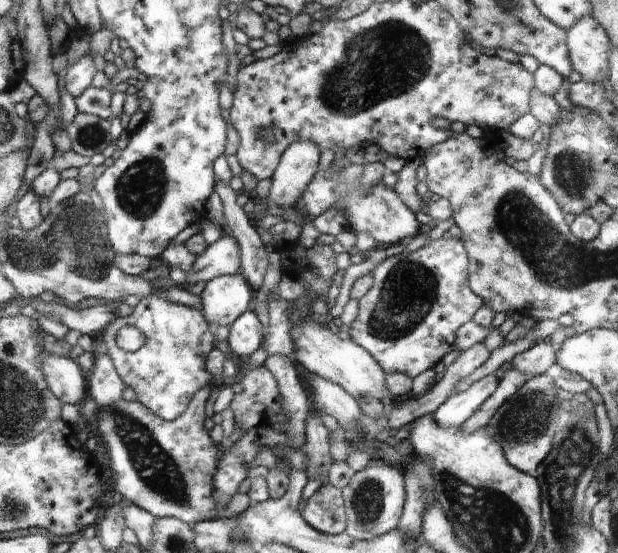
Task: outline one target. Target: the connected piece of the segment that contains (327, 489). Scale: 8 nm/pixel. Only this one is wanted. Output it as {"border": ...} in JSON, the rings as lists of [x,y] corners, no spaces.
{"border":[[[323,484],[306,502],[301,515],[312,528],[337,535],[345,530],[344,499],[339,488]]]}

